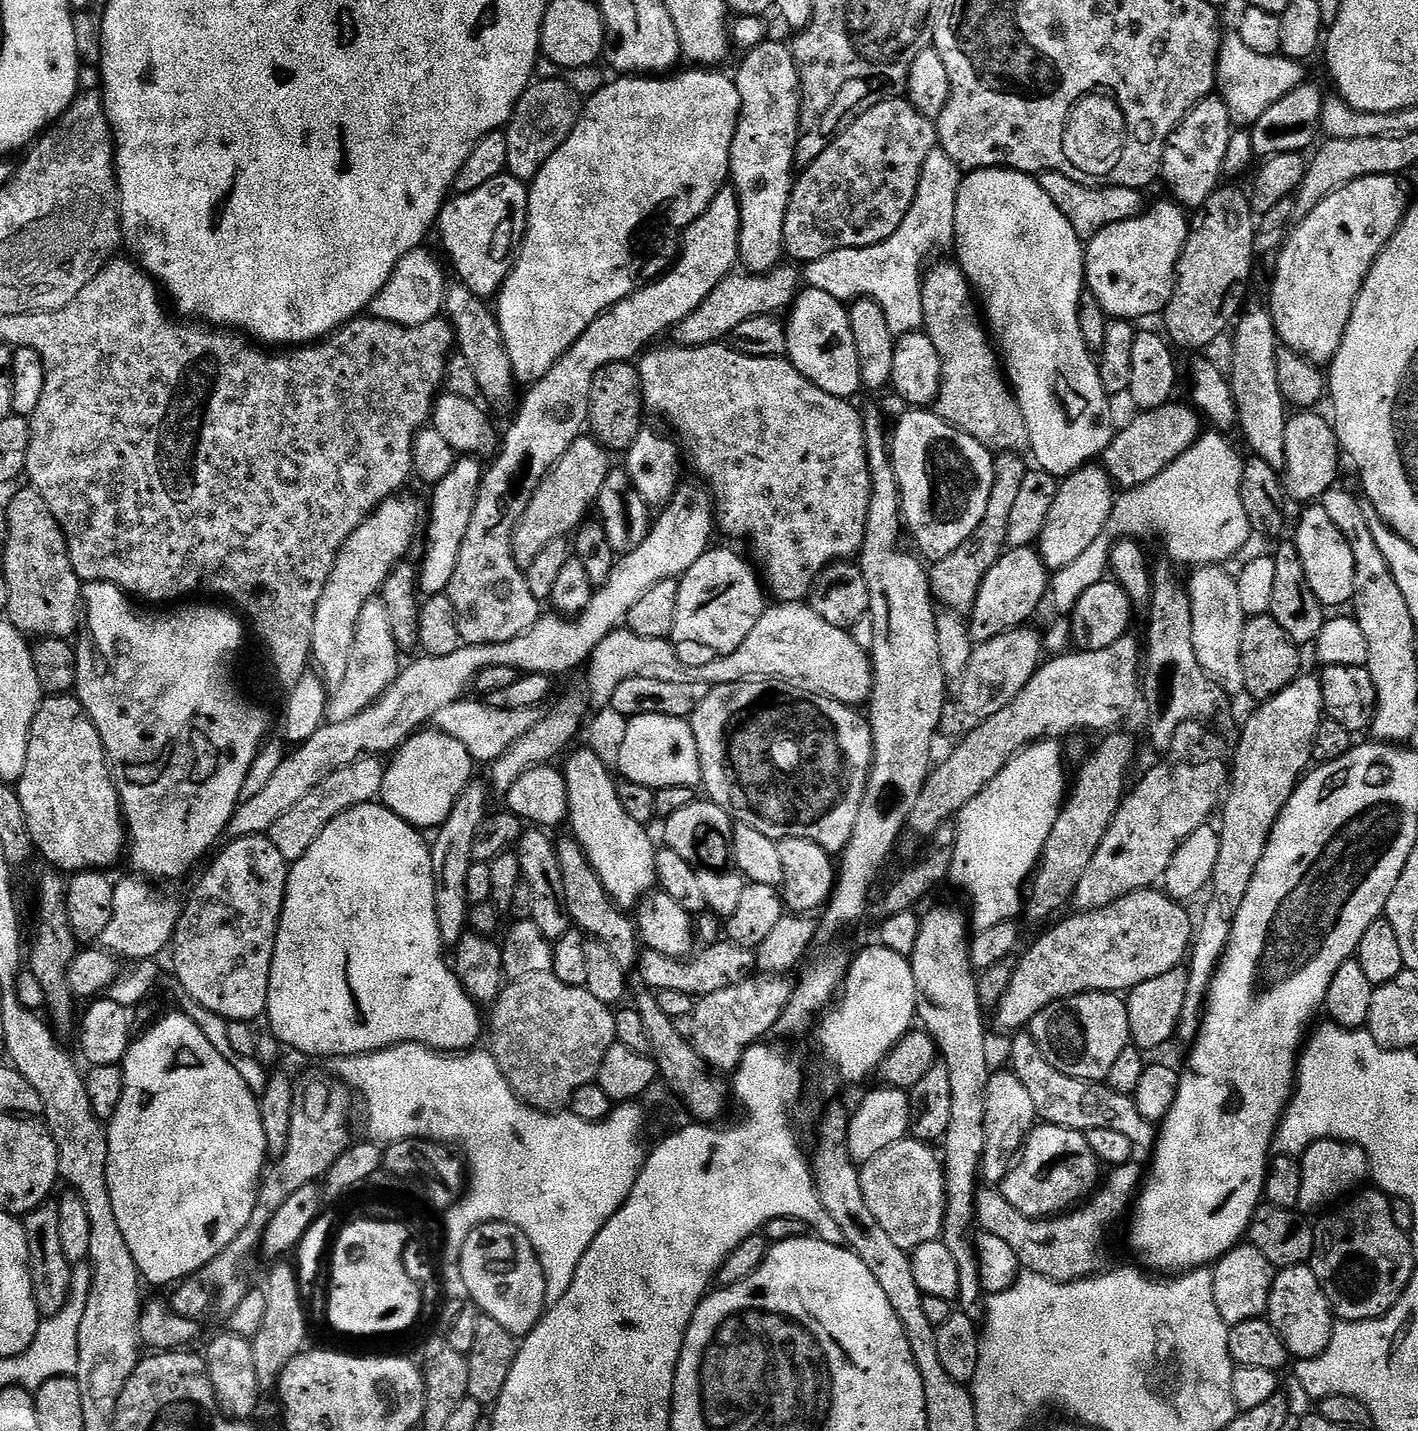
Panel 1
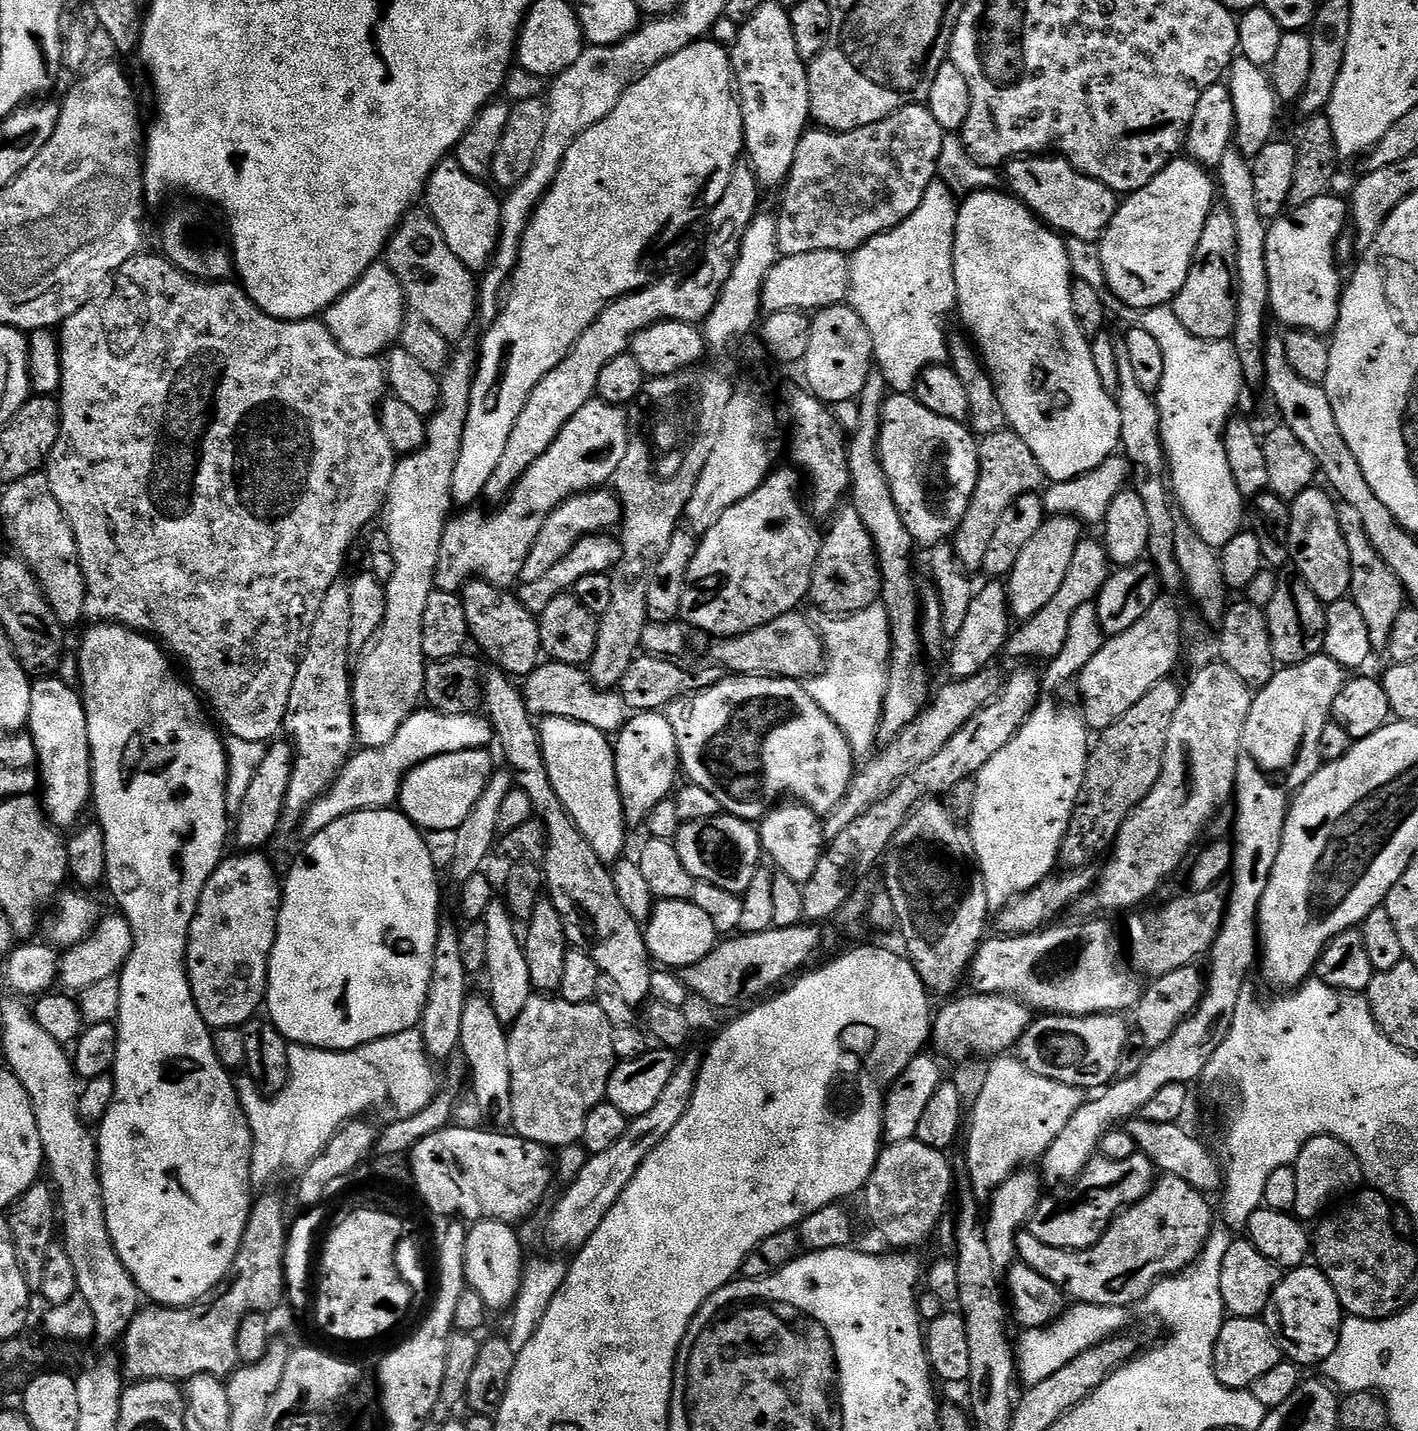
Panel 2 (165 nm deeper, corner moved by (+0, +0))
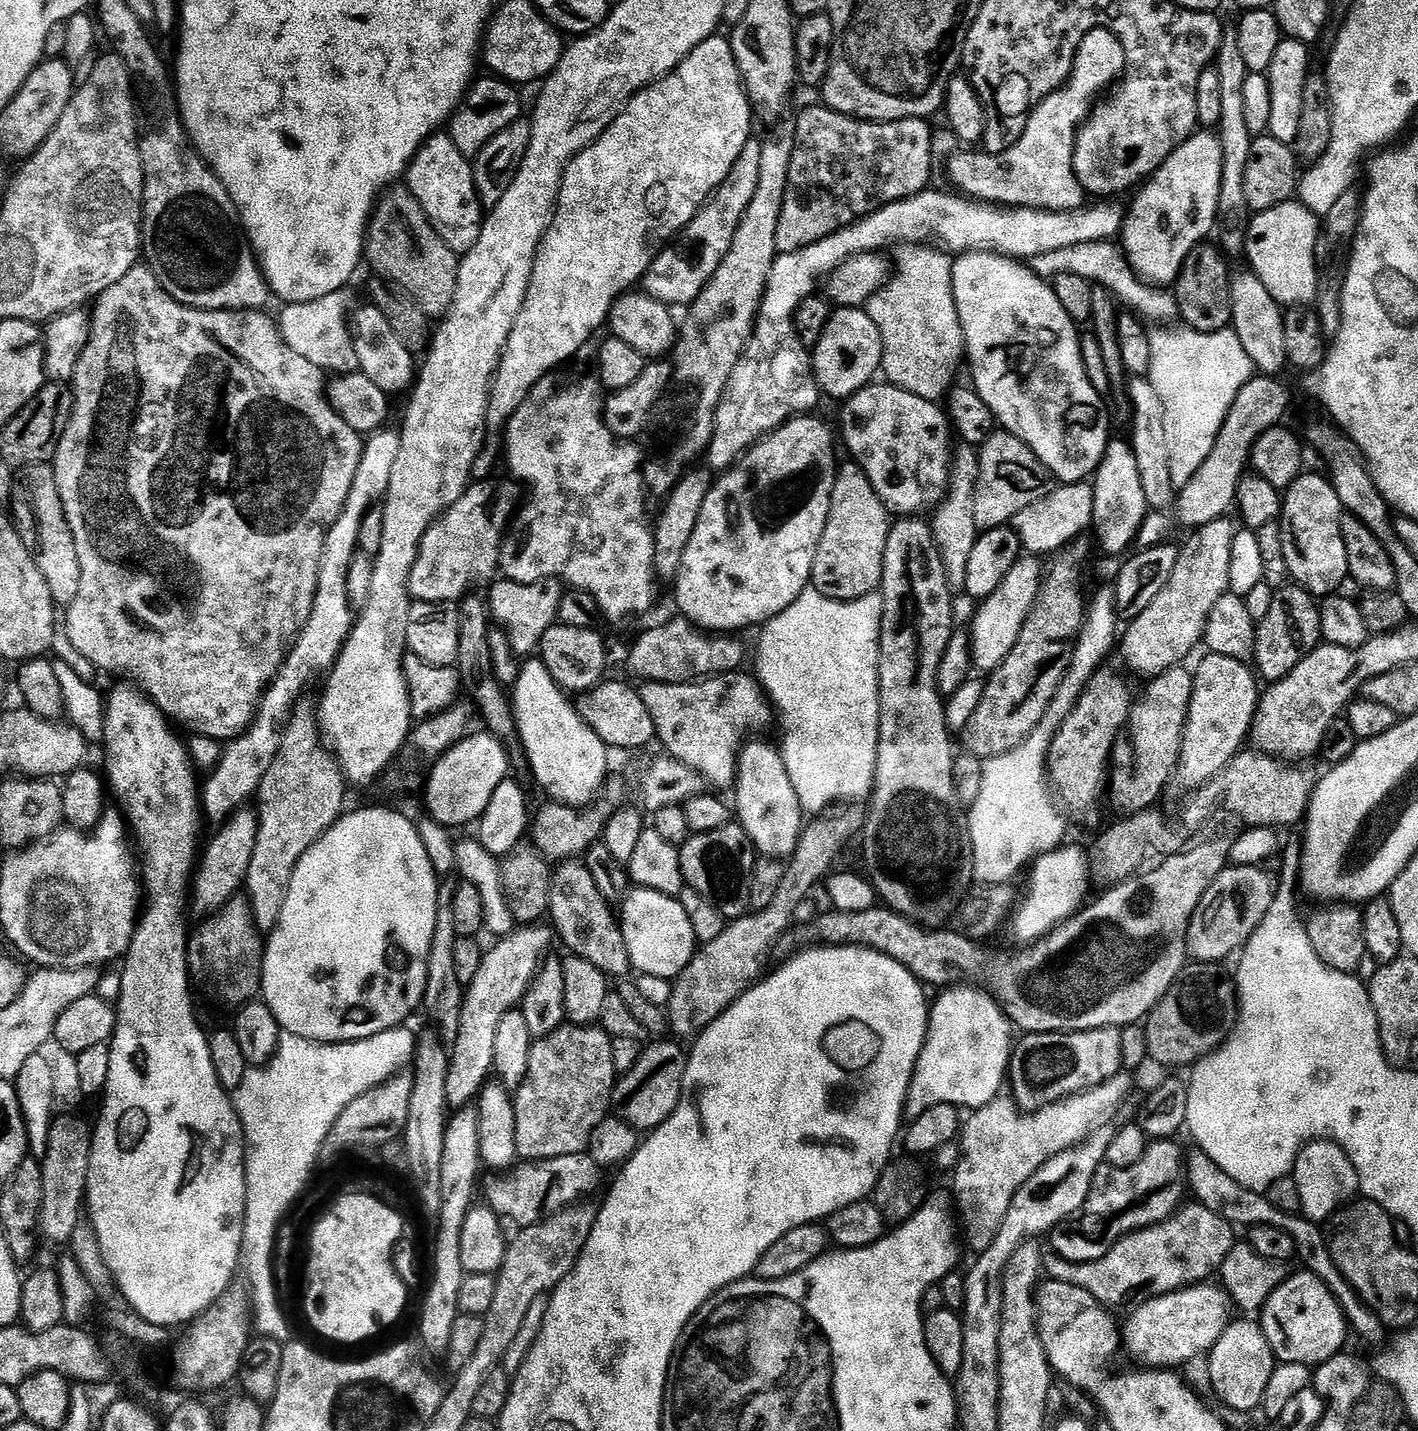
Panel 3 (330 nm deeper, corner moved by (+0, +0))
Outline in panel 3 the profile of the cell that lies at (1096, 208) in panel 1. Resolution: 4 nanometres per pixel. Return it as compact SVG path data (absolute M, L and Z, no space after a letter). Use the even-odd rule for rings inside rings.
M1095 28L1086 33L1076 51L1074 66L1061 88L1055 88L1041 104L1037 104L1028 116L1026 130L1010 150L1002 154L990 154L983 150L960 150L948 160L948 176L957 184L963 195L989 204L1017 206L1019 208L1041 208L1047 212L1069 212L1085 207L1086 193L1078 182L1074 162L1076 135L1080 133L1085 120L1092 115L1099 97L1125 75L1128 68L1126 50L1122 42L1112 33L1111 28Z

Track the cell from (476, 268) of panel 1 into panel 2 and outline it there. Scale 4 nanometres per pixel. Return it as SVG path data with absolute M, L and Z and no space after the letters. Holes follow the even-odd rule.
M445 158L430 174L422 197L423 203L428 203L426 210L434 218L438 230L442 230L442 238L446 238L446 246L450 246L458 262L473 270L487 269L492 263L502 226L501 197L496 197L497 193L484 183L483 179L466 174L455 158Z

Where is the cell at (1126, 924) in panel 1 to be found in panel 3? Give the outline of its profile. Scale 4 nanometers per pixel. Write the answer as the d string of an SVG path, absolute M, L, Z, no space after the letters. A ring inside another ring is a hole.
M1235 865L1225 868L1222 874L1206 890L1194 918L1190 922L1188 931L1188 955L1193 961L1203 962L1205 964L1214 964L1224 962L1227 956L1235 957L1243 949L1244 945L1258 930L1258 926L1266 918L1270 910L1270 902L1274 902L1277 881L1267 872L1267 867L1254 865Z

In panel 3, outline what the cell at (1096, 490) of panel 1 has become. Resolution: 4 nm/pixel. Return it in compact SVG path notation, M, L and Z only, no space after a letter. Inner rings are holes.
M1031 554L1021 555L1014 570L1002 578L1002 586L994 594L987 596L979 605L976 617L970 627L972 642L972 662L984 674L991 674L999 668L1003 660L1014 650L1014 642L1018 642L1018 634L1022 634L1026 618L1040 596L1040 582L1042 579L1042 564Z

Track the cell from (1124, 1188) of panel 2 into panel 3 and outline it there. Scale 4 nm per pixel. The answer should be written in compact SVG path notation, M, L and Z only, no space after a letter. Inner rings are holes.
M1172 1138L1149 1143L1142 1162L1129 1168L1115 1168L1107 1162L1101 1164L1078 1215L1052 1229L1051 1251L1070 1262L1094 1262L1122 1237L1171 1218L1186 1200L1186 1152L1184 1156L1176 1143Z

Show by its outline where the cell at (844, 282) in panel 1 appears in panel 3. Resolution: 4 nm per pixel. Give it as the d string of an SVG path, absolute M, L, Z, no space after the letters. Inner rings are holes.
M908 246L901 252L904 252L900 256L904 269L901 272L899 269L888 284L882 286L882 290L878 290L878 294L874 294L874 298L870 298L870 302L866 305L869 318L882 334L884 347L882 376L894 387L906 390L910 394L918 394L918 398L940 402L953 387L952 375L966 356L964 327L958 318L958 306L952 285L954 260L947 251L936 246Z

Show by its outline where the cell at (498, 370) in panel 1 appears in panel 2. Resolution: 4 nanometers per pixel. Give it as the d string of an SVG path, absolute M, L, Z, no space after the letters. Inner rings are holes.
M413 210L400 221L388 240L386 262L398 278L407 307L426 318L442 338L457 342L478 320L478 280L473 269L458 262L442 238L442 230L427 210Z

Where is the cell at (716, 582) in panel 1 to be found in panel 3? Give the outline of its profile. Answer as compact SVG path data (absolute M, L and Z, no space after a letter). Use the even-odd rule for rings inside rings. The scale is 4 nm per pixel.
M797 414L785 420L779 428L760 437L731 467L723 469L715 477L710 494L706 494L706 502L702 502L702 514L698 514L698 526L694 526L694 534L690 534L690 546L686 546L686 555L682 558L682 566L674 577L676 583L676 604L680 607L679 615L692 621L697 628L703 628L712 634L736 634L739 628L763 626L773 620L790 602L798 598L805 588L809 587L814 558L818 550L818 542L822 542L822 530L826 530L826 518L830 514L830 494L836 481L836 448L832 445L832 432L812 414Z

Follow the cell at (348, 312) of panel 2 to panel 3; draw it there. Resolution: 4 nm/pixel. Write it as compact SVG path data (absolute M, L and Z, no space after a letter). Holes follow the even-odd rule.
M338 291L314 302L285 303L280 318L278 316L279 332L290 350L302 354L302 358L314 362L314 366L328 374L343 374L358 369L358 356L354 354L350 327L350 307L344 295L343 291Z

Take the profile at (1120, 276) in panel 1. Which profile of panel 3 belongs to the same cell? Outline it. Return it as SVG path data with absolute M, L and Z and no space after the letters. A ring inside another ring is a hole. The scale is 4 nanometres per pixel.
M1212 130L1197 131L1164 159L1144 186L1132 208L1130 204L1127 209L1122 247L1140 279L1157 286L1172 286L1190 250L1205 243L1218 224L1218 190L1222 186L1219 135Z

